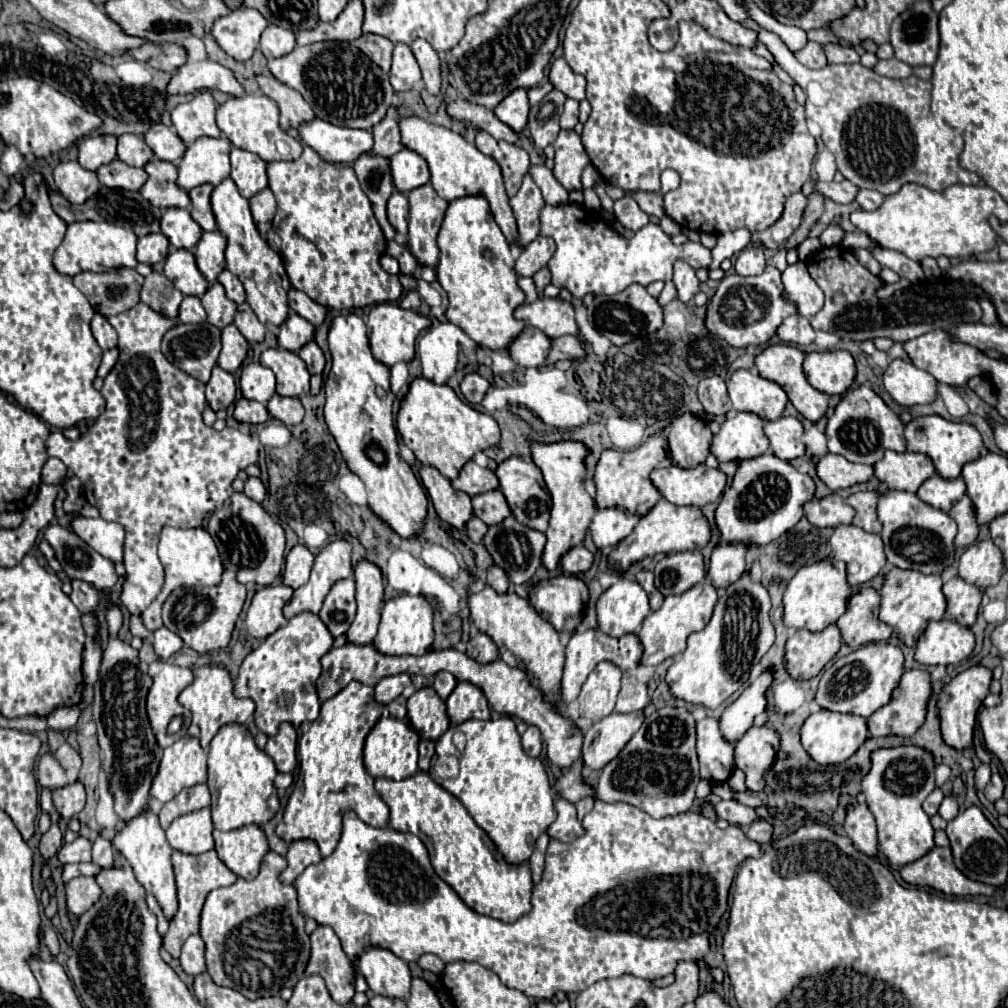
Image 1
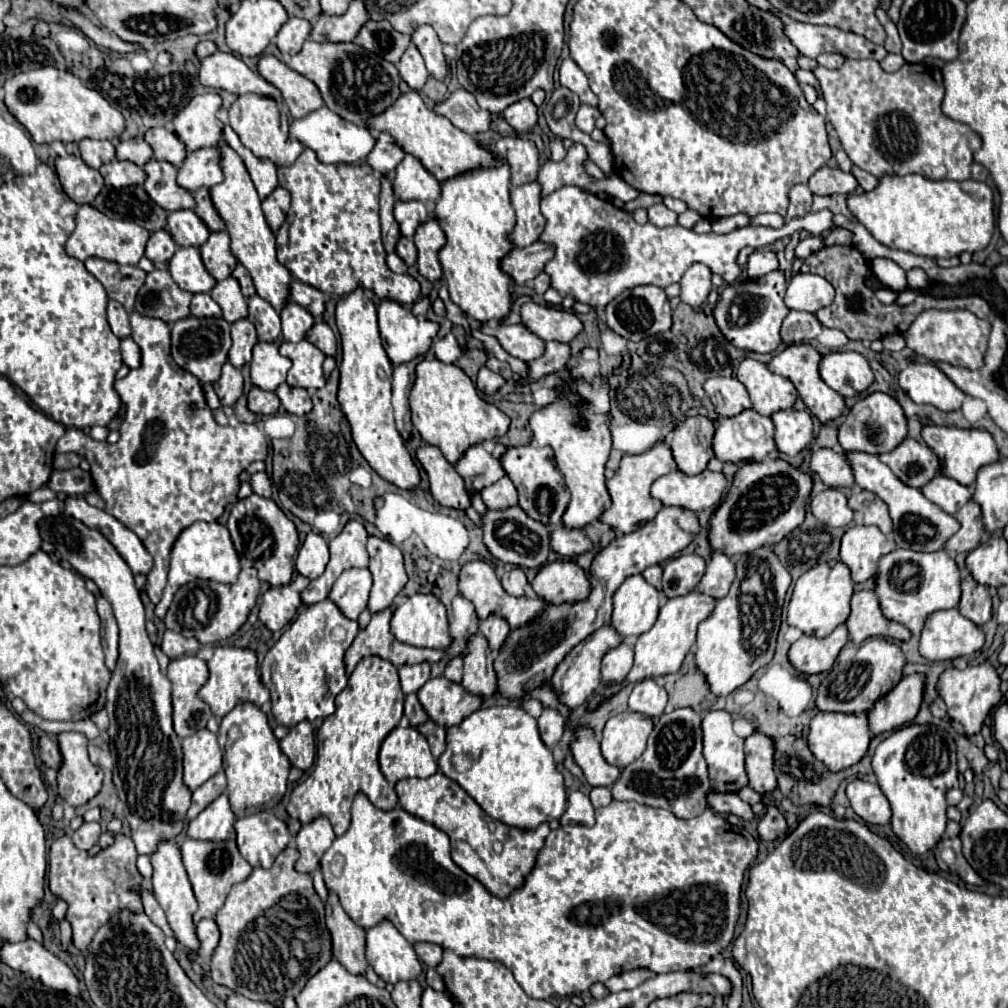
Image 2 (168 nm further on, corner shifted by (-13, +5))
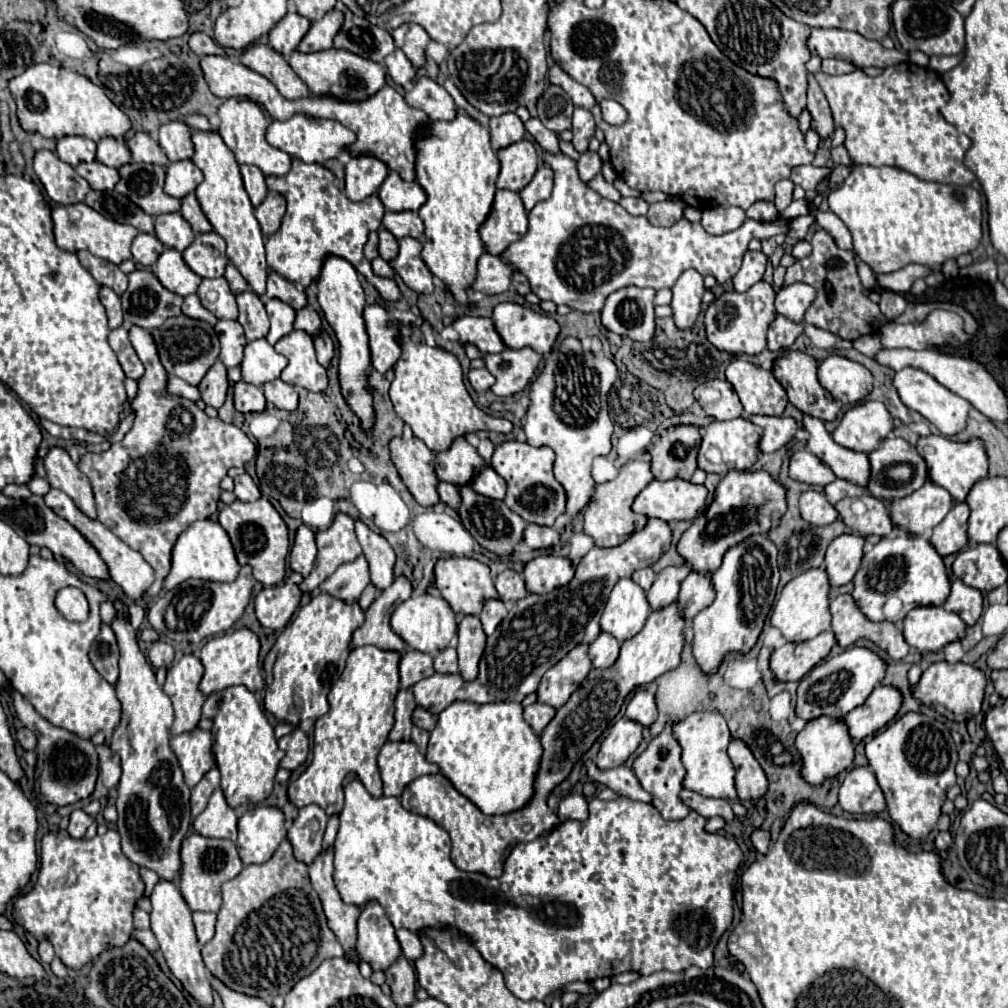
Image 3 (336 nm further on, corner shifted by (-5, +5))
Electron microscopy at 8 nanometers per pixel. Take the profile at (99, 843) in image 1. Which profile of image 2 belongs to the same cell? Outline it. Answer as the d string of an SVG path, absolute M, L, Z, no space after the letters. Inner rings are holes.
M139 855L137 858L136 867L144 878L151 878L153 874L153 867L148 855Z

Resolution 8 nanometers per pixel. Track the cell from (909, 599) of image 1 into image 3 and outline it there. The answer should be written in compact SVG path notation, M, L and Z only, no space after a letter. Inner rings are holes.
M899 534L899 536L887 536L881 538L871 552L863 554L861 566L853 578L853 600L857 604L857 608L873 622L895 622L899 624L901 618L905 618L905 614L917 606L941 606L945 602L945 598L949 596L949 578L947 578L947 570L943 564L943 558L937 554L937 550L933 550L933 546L921 538L921 536L909 536L909 534Z

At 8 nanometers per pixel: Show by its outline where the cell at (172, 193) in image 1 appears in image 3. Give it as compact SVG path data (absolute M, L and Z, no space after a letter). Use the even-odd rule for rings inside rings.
M129 162L119 168L119 182L115 184L115 192L127 196L149 216L179 212L181 200L167 196L163 192L163 182L165 166Z

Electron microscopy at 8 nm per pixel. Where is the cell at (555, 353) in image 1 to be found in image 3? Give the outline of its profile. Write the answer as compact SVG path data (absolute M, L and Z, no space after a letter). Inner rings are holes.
M503 350L499 354L487 354L485 366L497 380L491 386L491 392L501 398L521 392L533 380L541 358L543 356L533 354L533 350Z

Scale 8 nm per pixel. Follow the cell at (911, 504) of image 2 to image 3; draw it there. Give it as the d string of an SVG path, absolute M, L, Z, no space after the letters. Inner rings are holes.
M803 414L803 430L809 432L807 450L815 454L819 460L823 460L835 472L837 478L845 478L857 482L859 486L865 486L865 478L869 478L867 454L839 446L825 430L823 422L809 414Z

